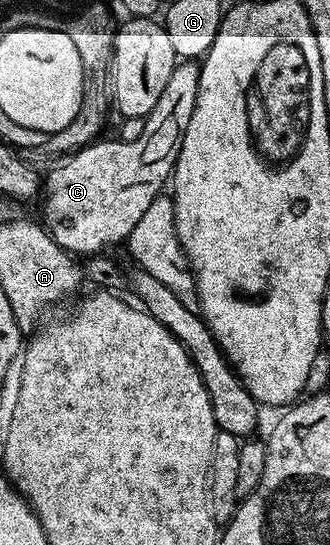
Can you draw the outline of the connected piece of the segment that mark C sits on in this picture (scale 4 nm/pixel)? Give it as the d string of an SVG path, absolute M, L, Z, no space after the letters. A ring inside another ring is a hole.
M194 62L175 63L172 74L164 86L156 106L145 116L144 132L140 138L132 141L99 139L67 155L50 173L44 176L44 191L41 193L41 223L52 239L64 251L85 258L91 254L102 254L113 244L121 245L136 230L136 222L148 211L152 198L163 195L165 186L174 175L174 163L178 160L178 151L184 138L184 130L188 130L188 122L192 118L192 110L196 110L196 94L200 86L201 67Z

